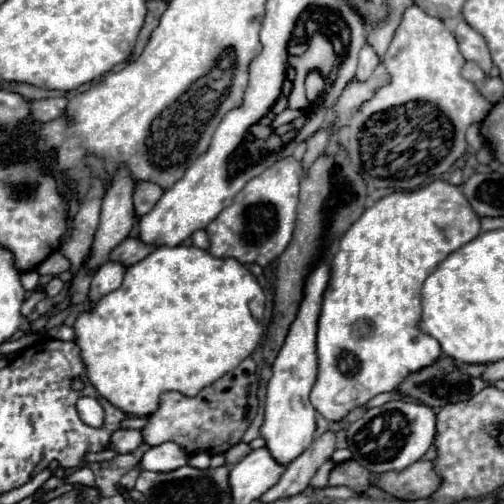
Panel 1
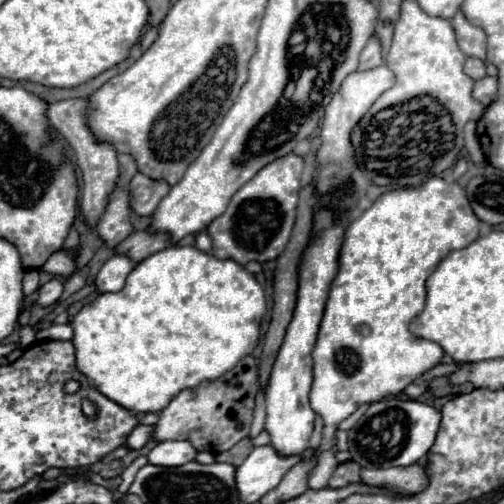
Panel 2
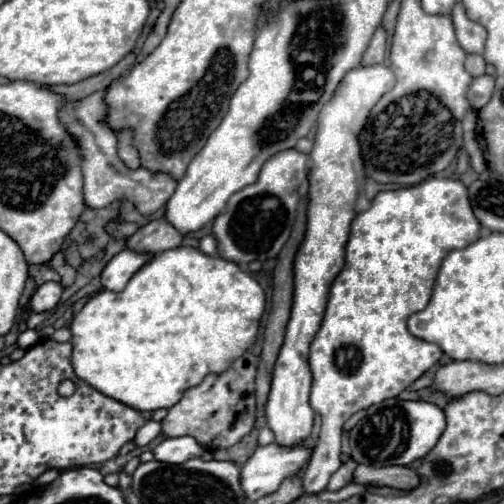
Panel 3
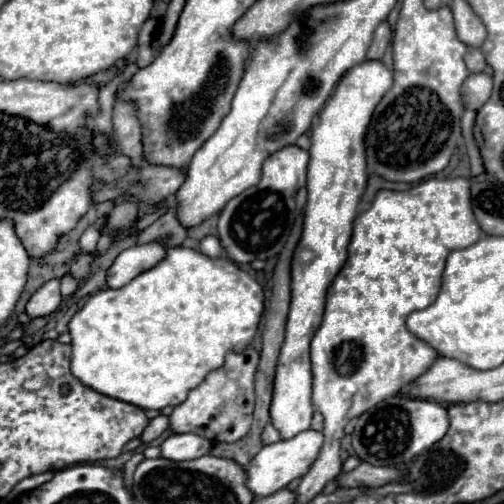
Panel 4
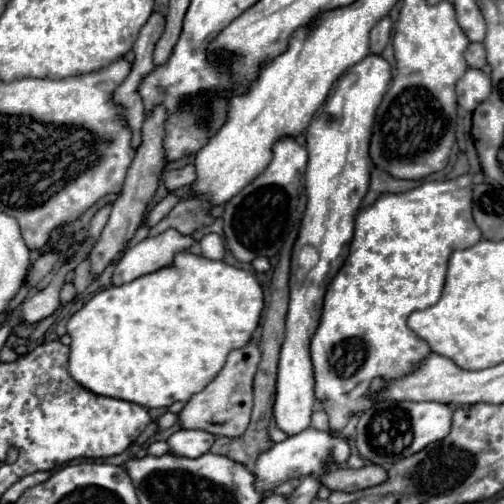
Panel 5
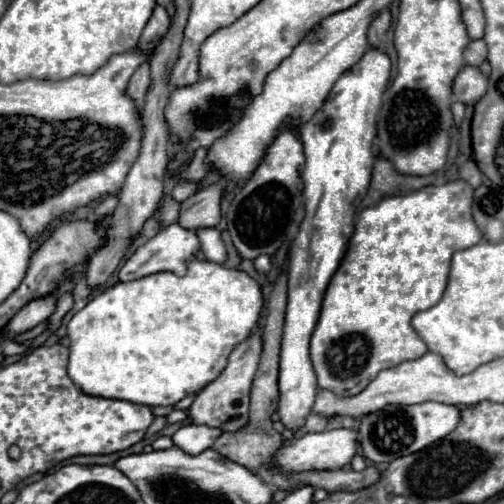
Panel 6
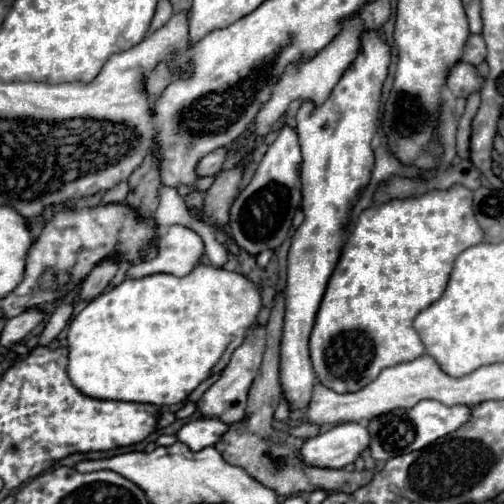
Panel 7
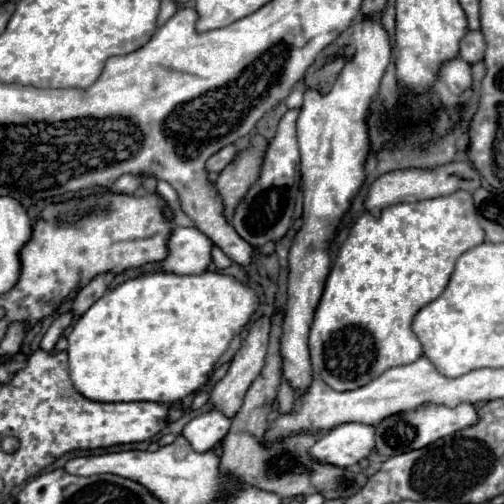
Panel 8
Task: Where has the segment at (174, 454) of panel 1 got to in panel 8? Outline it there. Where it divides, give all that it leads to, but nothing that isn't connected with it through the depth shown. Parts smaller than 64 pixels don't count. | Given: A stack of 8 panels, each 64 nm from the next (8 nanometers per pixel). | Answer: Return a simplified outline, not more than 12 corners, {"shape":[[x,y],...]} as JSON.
{"shape":[[210,410],[190,420],[182,436],[196,452],[214,448],[230,418]]}

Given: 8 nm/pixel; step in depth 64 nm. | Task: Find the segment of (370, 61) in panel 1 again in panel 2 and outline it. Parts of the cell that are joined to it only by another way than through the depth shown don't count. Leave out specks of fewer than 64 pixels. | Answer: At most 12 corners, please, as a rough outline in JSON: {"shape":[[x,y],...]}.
{"shape":[[370,38],[360,54],[360,72],[384,64],[380,44]]}

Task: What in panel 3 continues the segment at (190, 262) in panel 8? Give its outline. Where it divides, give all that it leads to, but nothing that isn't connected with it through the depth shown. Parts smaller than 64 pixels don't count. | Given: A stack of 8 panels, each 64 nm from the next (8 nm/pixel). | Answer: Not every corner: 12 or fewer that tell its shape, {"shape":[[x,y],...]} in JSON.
{"shape":[[122,250],[104,266],[102,288],[120,292],[152,256]]}

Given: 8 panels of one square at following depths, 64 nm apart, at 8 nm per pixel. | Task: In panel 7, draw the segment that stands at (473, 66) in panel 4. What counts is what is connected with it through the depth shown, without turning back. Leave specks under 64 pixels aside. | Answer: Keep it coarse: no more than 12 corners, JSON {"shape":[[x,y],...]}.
{"shape":[[472,34],[464,46],[462,62],[478,66],[486,58],[482,36]]}

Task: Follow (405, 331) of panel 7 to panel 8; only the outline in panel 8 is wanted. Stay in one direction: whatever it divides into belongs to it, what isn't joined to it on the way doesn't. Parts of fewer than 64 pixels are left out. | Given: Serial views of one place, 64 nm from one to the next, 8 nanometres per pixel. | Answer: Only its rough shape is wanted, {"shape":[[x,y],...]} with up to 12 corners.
{"shape":[[472,194],[362,212],[310,330],[338,392],[420,358],[410,330],[482,242]]}

